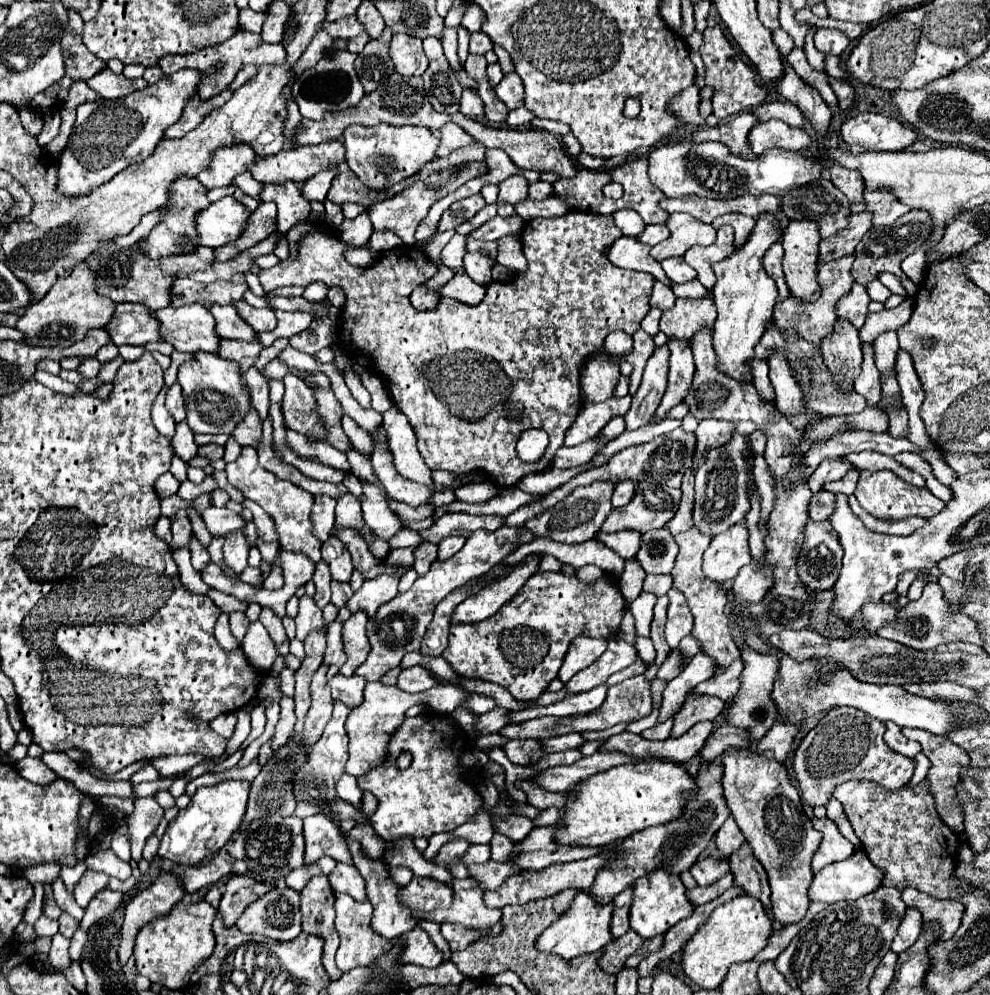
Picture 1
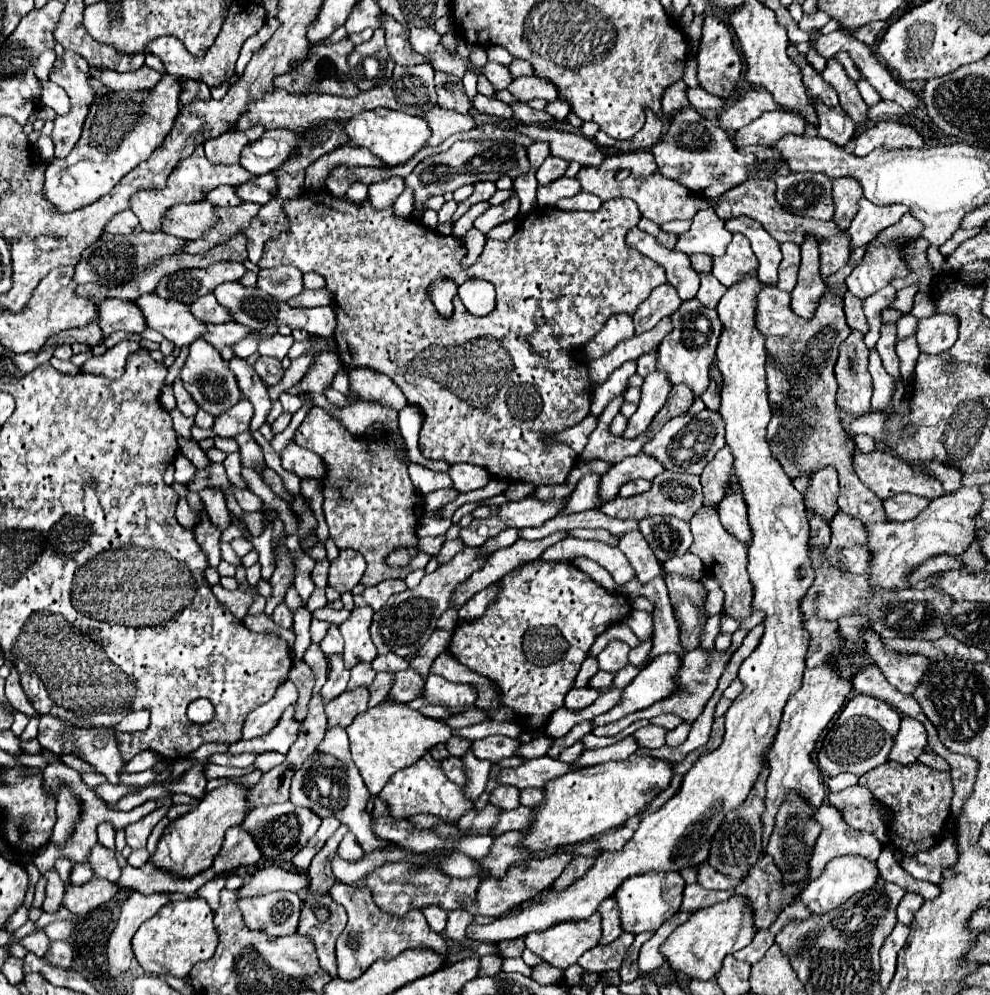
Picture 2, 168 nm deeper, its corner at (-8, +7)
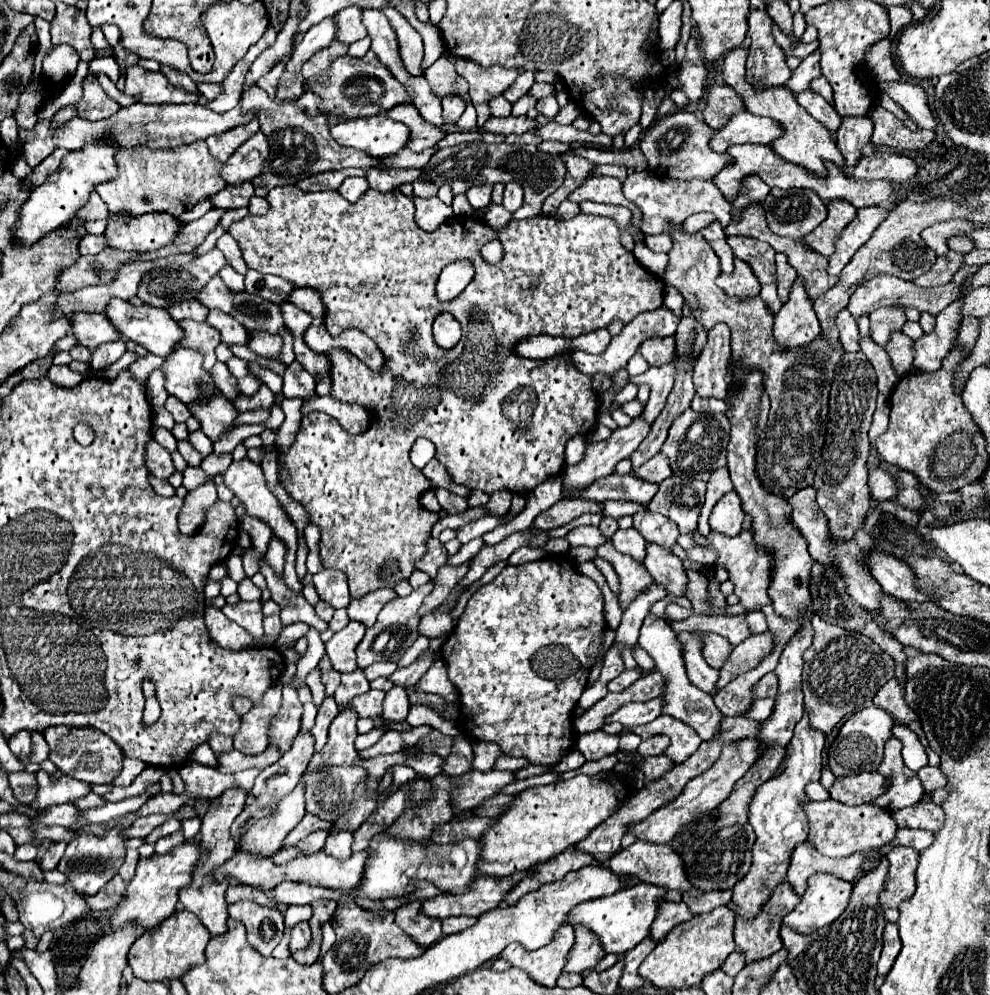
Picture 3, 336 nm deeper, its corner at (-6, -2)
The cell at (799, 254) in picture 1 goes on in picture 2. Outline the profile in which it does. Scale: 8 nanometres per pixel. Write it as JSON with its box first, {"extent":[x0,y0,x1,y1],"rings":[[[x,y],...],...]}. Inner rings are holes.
{"extent":[791,239,825,319],"rings":[[[807,239],[807,243],[801,247],[799,283],[791,293],[791,309],[801,319],[811,319],[823,293],[825,283],[819,275],[819,245],[815,239]]]}

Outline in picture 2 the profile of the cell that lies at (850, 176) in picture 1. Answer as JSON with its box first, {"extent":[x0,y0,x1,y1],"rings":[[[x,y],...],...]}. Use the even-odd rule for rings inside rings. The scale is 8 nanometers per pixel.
{"extent":[833,179,863,231],"rings":[[[835,179],[833,183],[833,203],[835,203],[835,215],[833,221],[837,223],[839,231],[845,231],[855,217],[857,201],[863,197],[863,191],[855,179]]]}

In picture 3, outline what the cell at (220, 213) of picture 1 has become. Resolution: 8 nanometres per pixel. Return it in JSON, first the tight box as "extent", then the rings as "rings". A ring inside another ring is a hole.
{"extent":[105,212,185,252],"rings":[[[165,212],[145,214],[139,218],[117,218],[109,216],[109,226],[105,236],[109,246],[119,250],[133,250],[133,252],[149,252],[163,248],[165,244],[173,242],[173,236],[181,232],[185,222]]]}

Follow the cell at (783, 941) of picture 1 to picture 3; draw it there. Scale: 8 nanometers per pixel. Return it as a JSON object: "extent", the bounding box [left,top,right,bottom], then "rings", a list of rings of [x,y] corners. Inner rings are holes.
{"extent":[721,950,745,976],"rings":[[[735,950],[735,952],[729,954],[729,958],[723,962],[721,970],[723,970],[725,974],[729,974],[729,976],[735,976],[743,966],[745,966],[745,956],[741,956],[741,952]]]}

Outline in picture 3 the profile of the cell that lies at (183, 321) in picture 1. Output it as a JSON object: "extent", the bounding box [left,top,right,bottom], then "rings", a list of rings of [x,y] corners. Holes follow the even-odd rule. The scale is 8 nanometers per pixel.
{"extent":[105,300,185,358],"rings":[[[111,300],[105,308],[105,314],[111,318],[115,328],[123,334],[123,338],[137,342],[137,344],[145,346],[149,352],[163,356],[163,358],[167,358],[175,350],[175,346],[181,342],[181,336],[185,336],[185,332],[181,332],[181,326],[169,316],[167,310],[155,308],[151,304],[133,306],[125,300]]]}

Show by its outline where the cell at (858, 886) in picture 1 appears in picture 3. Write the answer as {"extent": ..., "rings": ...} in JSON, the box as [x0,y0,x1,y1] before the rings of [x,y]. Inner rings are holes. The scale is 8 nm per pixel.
{"extent":[783,874,851,934],"rings":[[[815,874],[809,878],[809,888],[801,896],[801,902],[783,918],[783,922],[801,934],[823,928],[845,912],[851,892],[851,882],[833,874]]]}

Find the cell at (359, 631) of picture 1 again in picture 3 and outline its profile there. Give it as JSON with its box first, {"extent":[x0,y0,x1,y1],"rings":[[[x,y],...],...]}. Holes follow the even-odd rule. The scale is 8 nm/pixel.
{"extent":[325,620,365,674],"rings":[[[351,620],[343,630],[335,632],[335,636],[325,644],[327,654],[335,670],[349,674],[357,670],[357,644],[361,644],[365,636],[365,626],[357,620]]]}

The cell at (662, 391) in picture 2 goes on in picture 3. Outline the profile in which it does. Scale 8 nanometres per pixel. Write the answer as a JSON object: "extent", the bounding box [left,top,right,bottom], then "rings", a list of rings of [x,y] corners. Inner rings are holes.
{"extent":[563,418,649,488],"rings":[[[635,418],[629,426],[613,432],[611,438],[599,444],[587,442],[585,458],[579,464],[563,470],[563,488],[585,488],[593,480],[609,476],[615,470],[615,464],[623,458],[629,458],[647,438],[647,434],[649,424],[645,424],[643,418]]]}

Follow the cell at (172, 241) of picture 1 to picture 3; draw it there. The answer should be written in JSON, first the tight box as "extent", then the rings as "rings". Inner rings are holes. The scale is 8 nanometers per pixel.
{"extent":[95,140,227,216],"rings":[[[203,140],[163,152],[153,152],[145,146],[133,150],[121,148],[117,154],[117,164],[119,176],[113,182],[99,184],[95,188],[111,214],[143,216],[149,212],[169,212],[173,216],[181,216],[201,200],[207,200],[227,186],[221,176],[223,164],[209,156],[207,144]]]}

